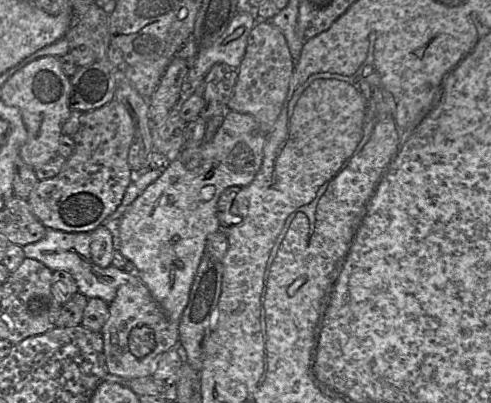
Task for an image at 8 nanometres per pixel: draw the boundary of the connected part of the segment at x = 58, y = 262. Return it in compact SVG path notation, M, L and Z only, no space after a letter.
M47 228L46 235L39 241L23 246L26 258L36 259L51 271L65 270L74 278L78 292L88 299L100 298L111 303L116 297L118 288L127 283L136 283L140 279L136 274L130 274L112 265L101 268L91 259L90 232L64 232Z

